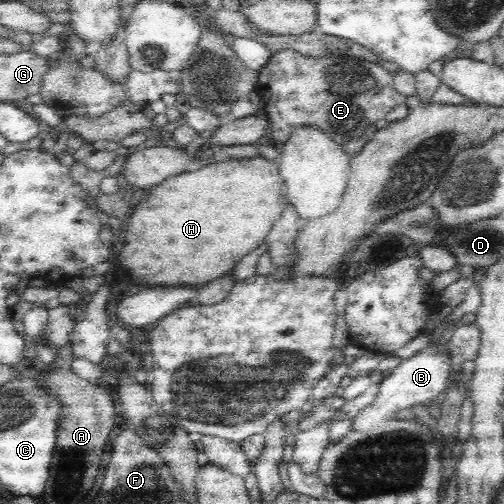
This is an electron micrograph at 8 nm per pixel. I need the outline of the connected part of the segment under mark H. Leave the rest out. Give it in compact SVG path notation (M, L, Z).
M261 156L215 161L169 176L158 186L147 190L140 203L134 206L130 213L132 218L129 216L125 222L128 224L128 236L120 260L138 284L201 288L228 275L246 254L254 252L265 242L286 206L282 197L283 187L278 160Z

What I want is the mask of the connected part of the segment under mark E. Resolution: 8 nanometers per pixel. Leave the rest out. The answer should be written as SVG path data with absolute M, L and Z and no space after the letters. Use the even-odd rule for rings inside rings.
M284 50L274 54L262 69L254 91L269 114L270 136L278 147L286 144L300 126L313 126L339 144L349 159L356 158L376 136L376 124L407 100L396 90L390 72L353 55L316 58Z

